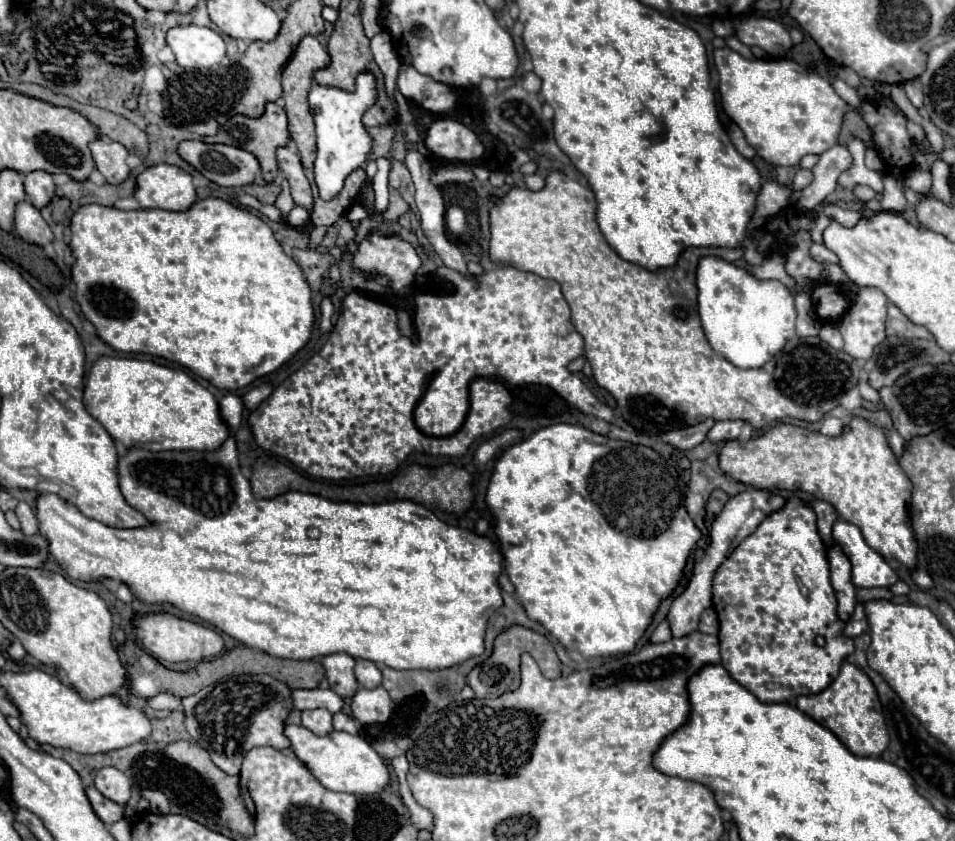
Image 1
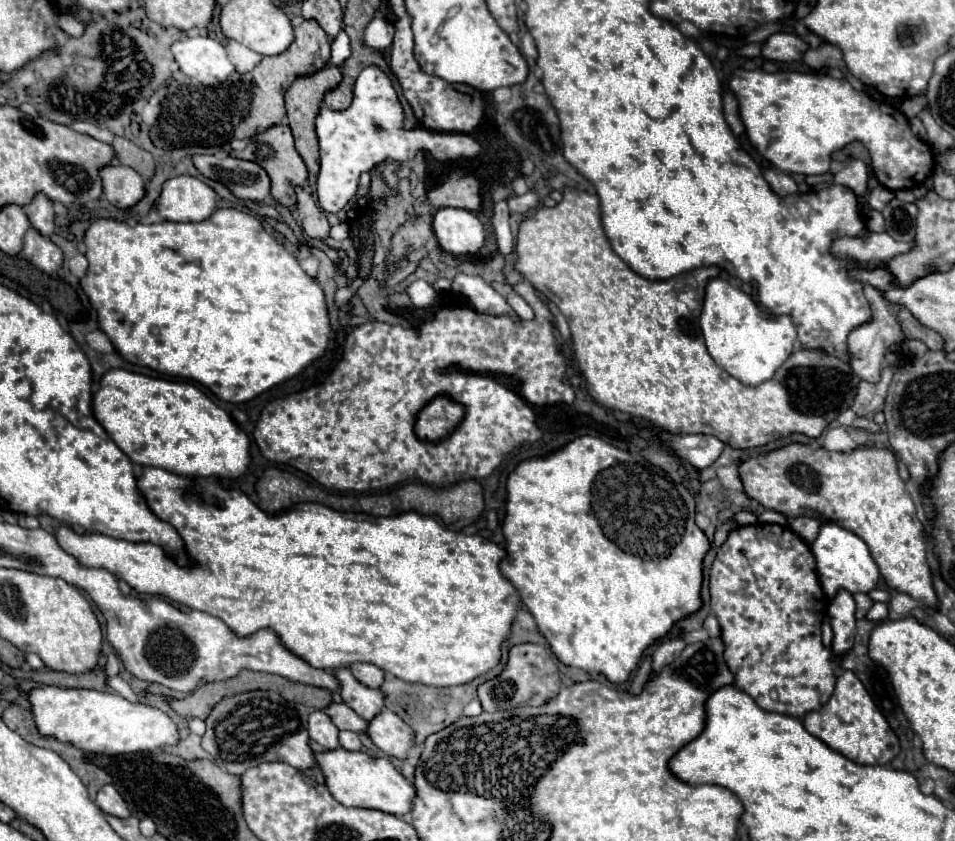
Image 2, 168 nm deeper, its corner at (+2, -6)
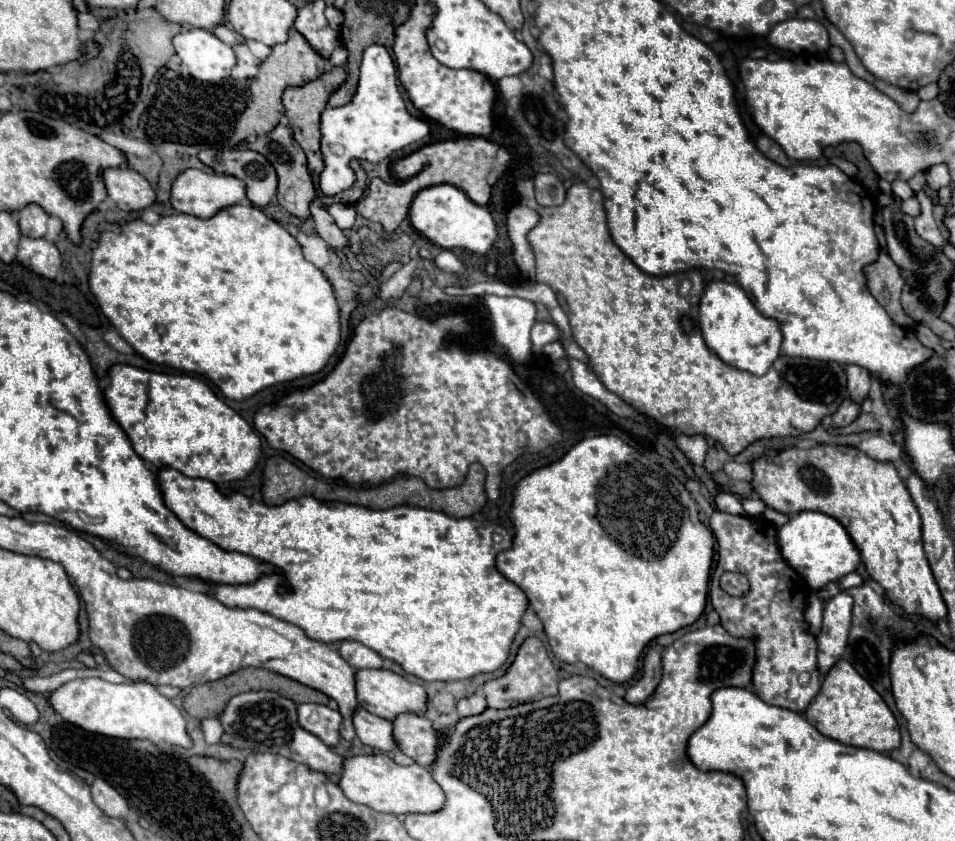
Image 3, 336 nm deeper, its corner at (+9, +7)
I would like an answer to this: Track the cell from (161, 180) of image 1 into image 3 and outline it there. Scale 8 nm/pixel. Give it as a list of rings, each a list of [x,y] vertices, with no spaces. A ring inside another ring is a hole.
[[[185,170],[183,174],[179,174],[179,178],[173,182],[173,188],[171,188],[173,208],[177,212],[191,214],[191,216],[197,216],[197,218],[211,218],[219,210],[241,204],[243,200],[247,200],[243,180],[239,180],[235,176],[225,176],[225,174],[209,174],[209,172],[203,172],[203,170]]]

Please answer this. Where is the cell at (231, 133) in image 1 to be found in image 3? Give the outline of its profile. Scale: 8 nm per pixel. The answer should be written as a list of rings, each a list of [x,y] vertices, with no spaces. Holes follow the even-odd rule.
[[[275,126],[273,132],[269,132],[267,136],[259,136],[255,142],[249,144],[251,150],[263,154],[277,170],[279,176],[279,192],[277,192],[277,202],[293,216],[297,216],[301,222],[311,218],[309,212],[309,204],[315,200],[315,186],[311,180],[311,174],[307,170],[307,158],[305,152],[301,150],[301,146],[295,142],[293,138],[293,130],[287,126]]]

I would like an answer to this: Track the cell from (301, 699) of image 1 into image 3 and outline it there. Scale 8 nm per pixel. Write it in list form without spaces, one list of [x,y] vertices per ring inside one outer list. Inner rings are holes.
[[[357,710],[353,716],[353,724],[357,730],[357,738],[377,750],[393,752],[397,750],[397,742],[393,740],[393,724],[379,716],[373,716],[367,710]]]

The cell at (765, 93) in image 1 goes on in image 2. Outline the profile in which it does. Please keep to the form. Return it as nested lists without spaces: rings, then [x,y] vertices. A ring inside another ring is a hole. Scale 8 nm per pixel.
[[[736,69],[730,77],[728,87],[738,101],[738,115],[746,127],[746,135],[748,135],[752,147],[764,159],[768,159],[774,167],[778,167],[786,173],[790,173],[790,171],[802,173],[802,175],[828,173],[830,155],[854,139],[862,141],[868,147],[870,157],[874,159],[876,179],[892,191],[906,189],[906,187],[908,189],[918,187],[926,179],[926,175],[934,169],[932,149],[912,135],[908,119],[886,103],[882,109],[882,103],[874,101],[872,97],[868,97],[862,91],[856,91],[846,79],[834,79],[830,75],[817,71],[766,73],[766,71]]]

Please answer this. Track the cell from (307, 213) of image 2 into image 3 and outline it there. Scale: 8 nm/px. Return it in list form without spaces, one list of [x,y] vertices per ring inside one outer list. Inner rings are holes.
[[[311,204],[311,216],[313,216],[313,222],[315,222],[315,230],[317,234],[333,248],[333,250],[341,250],[345,246],[349,246],[349,240],[347,236],[343,234],[343,230],[335,224],[335,220],[329,216],[329,212],[321,206],[321,204]]]

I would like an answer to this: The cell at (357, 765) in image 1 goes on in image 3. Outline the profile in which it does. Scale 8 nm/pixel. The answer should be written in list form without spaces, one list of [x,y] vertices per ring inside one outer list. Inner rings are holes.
[[[387,754],[377,756],[351,756],[345,758],[343,774],[339,780],[345,796],[353,802],[365,804],[377,812],[387,814],[433,814],[445,806],[445,794],[433,780],[431,772],[419,764],[399,766]]]

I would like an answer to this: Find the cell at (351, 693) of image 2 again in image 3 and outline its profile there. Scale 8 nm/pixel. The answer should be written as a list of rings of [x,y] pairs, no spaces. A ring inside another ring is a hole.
[[[357,670],[357,700],[367,712],[385,720],[395,720],[399,714],[423,714],[427,710],[427,692],[421,684],[409,682],[391,670]]]

